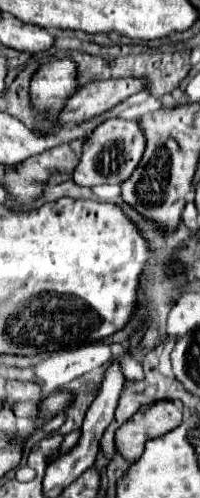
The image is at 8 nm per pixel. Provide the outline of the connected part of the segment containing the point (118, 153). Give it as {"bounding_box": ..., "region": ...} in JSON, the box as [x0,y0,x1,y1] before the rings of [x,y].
{"bounding_box":[73,117,145,187],"region":[[[121,117],[107,119],[85,137],[83,153],[73,171],[73,181],[81,187],[95,187],[103,183],[121,185],[121,181],[127,181],[133,169],[137,169],[143,151],[145,151],[145,135],[141,133],[141,125],[137,121],[127,121]]]}

